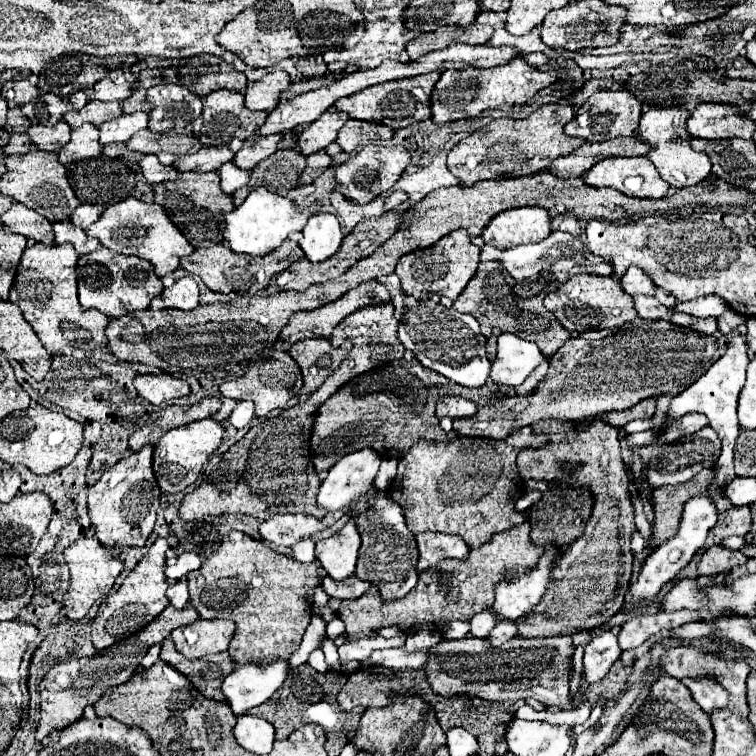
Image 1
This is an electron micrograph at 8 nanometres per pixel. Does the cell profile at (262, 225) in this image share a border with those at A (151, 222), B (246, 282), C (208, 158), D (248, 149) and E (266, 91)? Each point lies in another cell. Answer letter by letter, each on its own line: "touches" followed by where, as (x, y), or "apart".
A: apart
B: touches (253, 256)
C: apart
D: apart
E: apart

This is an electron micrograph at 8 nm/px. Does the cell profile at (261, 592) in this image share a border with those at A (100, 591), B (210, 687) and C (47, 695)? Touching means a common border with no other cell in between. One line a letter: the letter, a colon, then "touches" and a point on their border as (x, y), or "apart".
A: apart
B: touches (232, 657)
C: touches (195, 608)

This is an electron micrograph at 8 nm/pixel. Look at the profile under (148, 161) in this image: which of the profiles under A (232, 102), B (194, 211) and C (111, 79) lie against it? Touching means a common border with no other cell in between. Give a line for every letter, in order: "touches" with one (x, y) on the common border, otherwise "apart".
A: apart
B: touches (167, 180)
C: apart

